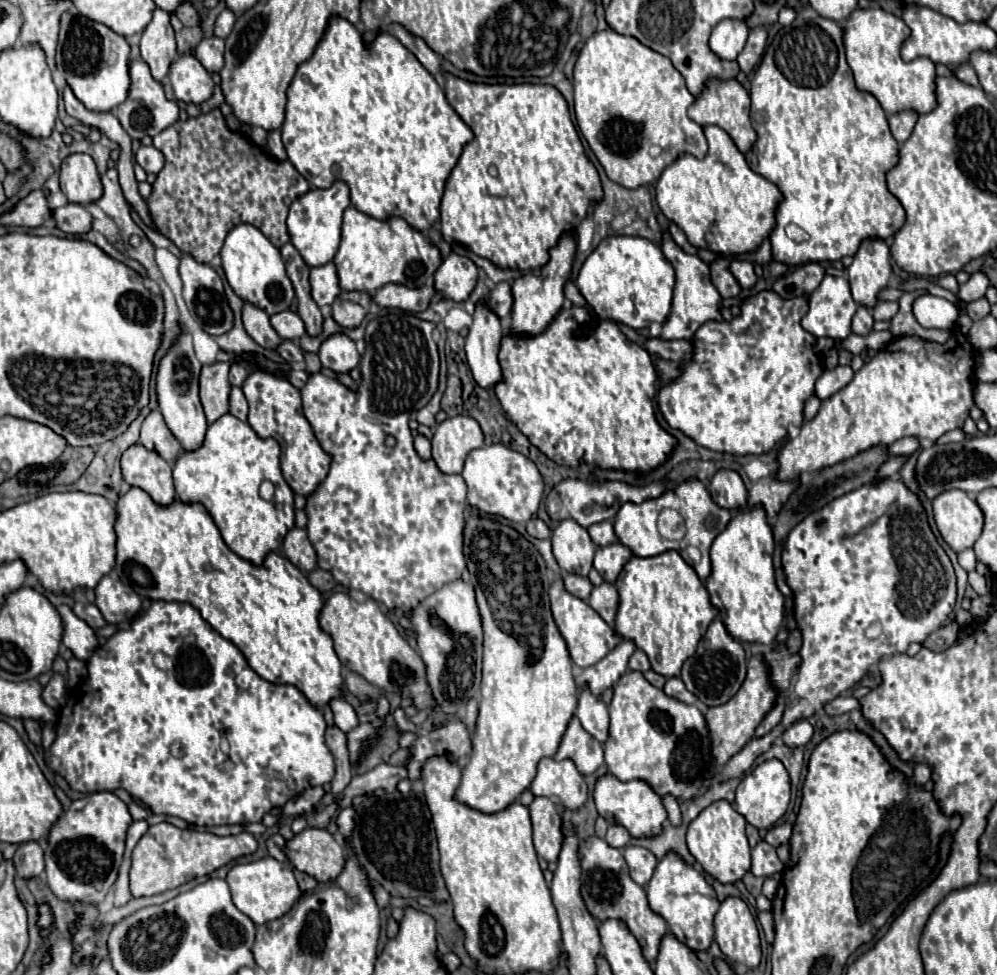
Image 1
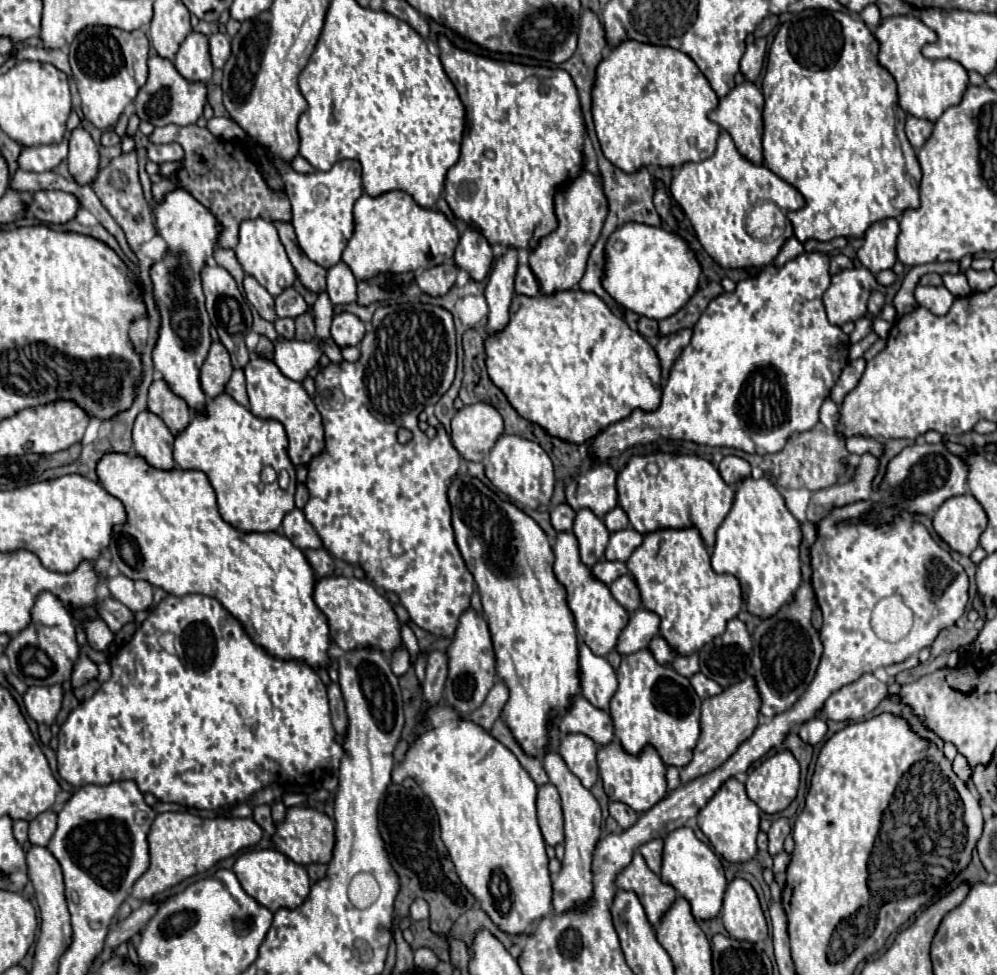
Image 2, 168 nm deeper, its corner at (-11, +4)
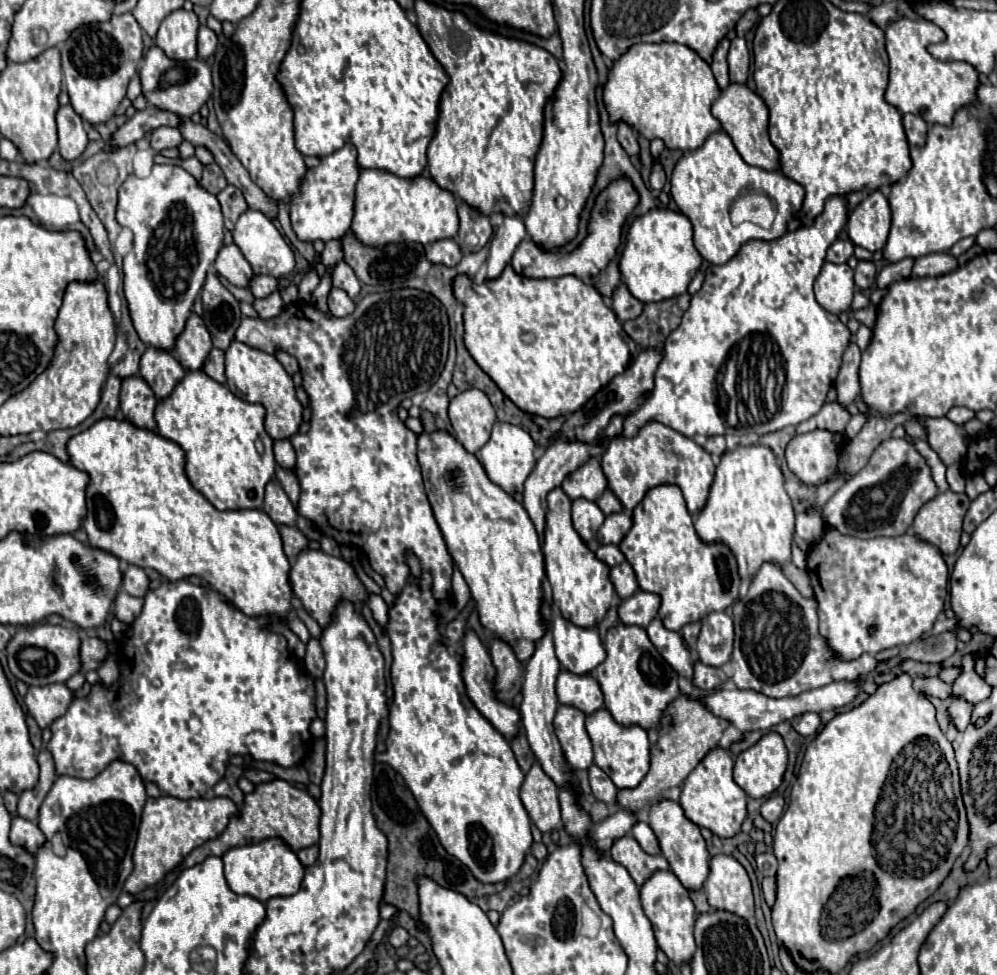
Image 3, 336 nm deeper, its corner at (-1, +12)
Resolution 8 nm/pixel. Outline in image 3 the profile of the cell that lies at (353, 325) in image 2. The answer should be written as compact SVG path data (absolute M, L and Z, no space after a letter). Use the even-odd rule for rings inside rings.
M331 288L327 304L329 304L329 312L335 314L337 318L347 316L347 314L351 314L351 310L355 310L353 300L341 288Z

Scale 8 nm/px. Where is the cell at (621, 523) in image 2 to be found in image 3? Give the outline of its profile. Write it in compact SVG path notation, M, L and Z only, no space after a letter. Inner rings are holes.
M607 488L605 492L603 492L603 496L597 500L597 504L599 504L599 508L605 512L605 514L613 514L613 512L623 512L623 506L621 506L621 502L619 502L619 498Z

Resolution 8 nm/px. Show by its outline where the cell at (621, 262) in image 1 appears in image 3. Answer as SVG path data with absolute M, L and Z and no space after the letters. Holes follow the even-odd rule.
M655 208L635 218L627 232L627 244L619 262L621 282L627 284L631 294L641 302L659 302L663 298L683 294L683 290L687 290L689 282L695 278L701 262L703 258L693 246L689 218L683 212Z

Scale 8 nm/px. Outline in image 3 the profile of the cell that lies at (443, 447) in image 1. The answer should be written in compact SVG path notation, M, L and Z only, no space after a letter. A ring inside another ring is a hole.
M477 388L465 390L451 400L449 418L457 440L467 452L477 452L489 440L491 426L497 420L489 398Z

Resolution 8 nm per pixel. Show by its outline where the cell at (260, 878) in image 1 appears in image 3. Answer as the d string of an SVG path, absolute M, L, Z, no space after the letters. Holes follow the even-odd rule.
M267 838L259 844L231 848L221 858L225 864L225 878L227 878L229 888L235 894L253 896L255 900L263 904L275 896L295 894L303 880L303 870L305 870L303 864L299 862L297 854L281 838Z

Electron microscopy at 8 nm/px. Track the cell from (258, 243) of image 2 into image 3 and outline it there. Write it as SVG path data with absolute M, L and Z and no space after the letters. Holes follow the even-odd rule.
M249 208L245 214L241 214L241 218L233 230L233 242L241 248L245 260L251 264L255 274L267 274L267 276L281 278L281 276L291 274L295 268L295 254L291 250L291 246L281 236L281 232L275 228L275 224L259 210Z

